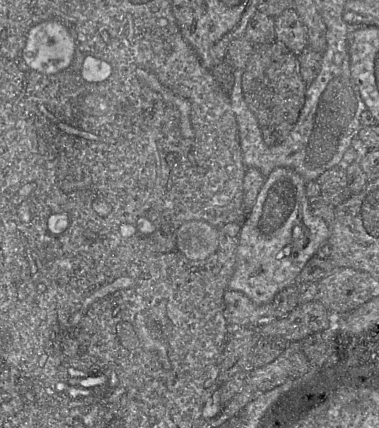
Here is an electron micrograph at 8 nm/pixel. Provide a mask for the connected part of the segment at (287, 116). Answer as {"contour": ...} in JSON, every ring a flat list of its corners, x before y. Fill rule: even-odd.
{"contour":[[278,41,256,46,242,76,243,96,261,127,276,126,282,122,295,124,305,103,307,86,299,73,297,55]]}

